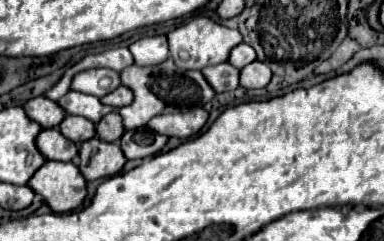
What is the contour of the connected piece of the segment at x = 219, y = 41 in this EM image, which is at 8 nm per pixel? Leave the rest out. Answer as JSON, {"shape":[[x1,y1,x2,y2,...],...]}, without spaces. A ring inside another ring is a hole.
{"shape":[[195,17,195,19,191,19,189,23,169,31,167,39,169,39,171,57,177,63,177,67,181,67,181,69,199,69,199,71,203,67,209,67,209,65,225,63,229,59,231,49,237,47,243,41,241,33,237,29,223,27,223,25,215,23,209,17],[185,53,187,53,187,59,185,59]]}

